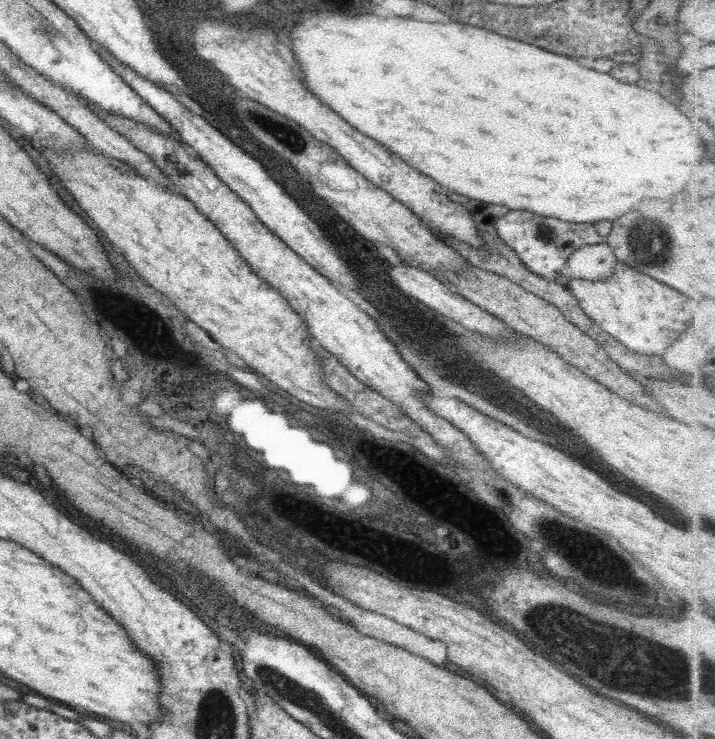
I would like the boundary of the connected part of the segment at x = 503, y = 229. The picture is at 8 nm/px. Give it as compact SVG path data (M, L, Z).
M527 211L506 212L494 227L498 238L517 255L525 268L548 281L566 273L566 260L581 245L599 244L604 240L593 228L593 223L570 223Z

